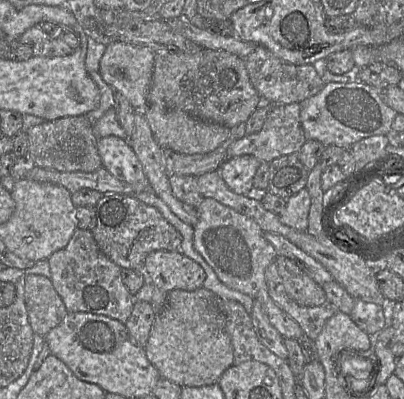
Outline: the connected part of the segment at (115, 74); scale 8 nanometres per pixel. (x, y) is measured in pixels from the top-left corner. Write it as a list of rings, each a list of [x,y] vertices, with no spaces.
[[[111,42],[106,46],[100,59],[99,73],[115,93],[123,95],[136,111],[143,111],[146,116],[147,96],[151,85],[155,52],[147,47],[139,47],[122,42]]]

